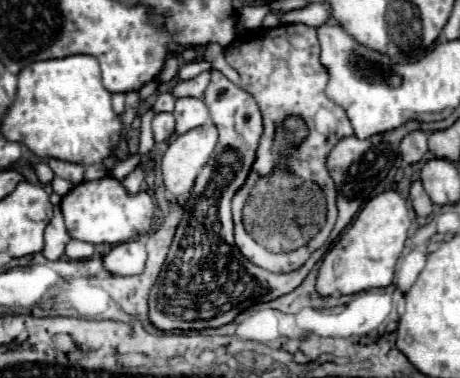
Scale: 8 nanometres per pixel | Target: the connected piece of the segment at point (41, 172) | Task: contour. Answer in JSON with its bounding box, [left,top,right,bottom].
[34,163,54,185]

